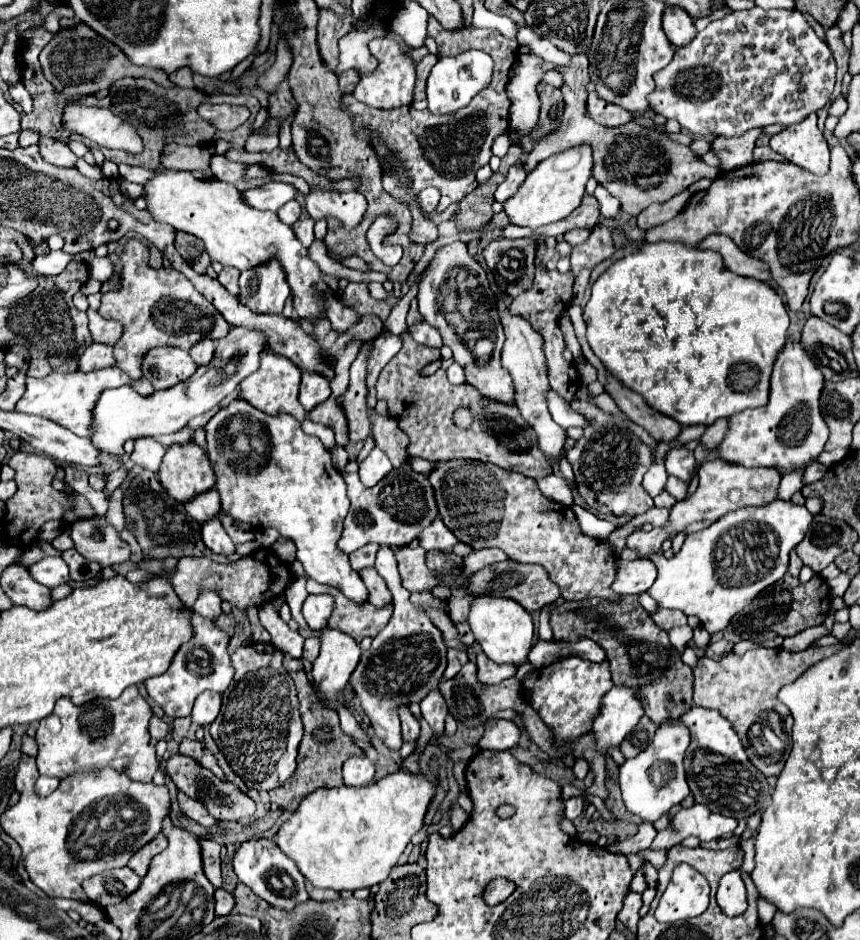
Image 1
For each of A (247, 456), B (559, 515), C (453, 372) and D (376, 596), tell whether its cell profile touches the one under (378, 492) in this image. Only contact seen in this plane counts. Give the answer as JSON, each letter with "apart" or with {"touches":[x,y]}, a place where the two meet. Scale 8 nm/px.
{"A":{"touches":[344,517]},"B":{"touches":[434,495]},"C":"apart","D":"apart"}

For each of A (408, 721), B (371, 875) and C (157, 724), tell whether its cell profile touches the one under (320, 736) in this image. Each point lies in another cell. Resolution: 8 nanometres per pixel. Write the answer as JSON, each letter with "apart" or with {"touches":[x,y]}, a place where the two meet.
{"A":"apart","B":{"touches":[315,790]},"C":"apart"}

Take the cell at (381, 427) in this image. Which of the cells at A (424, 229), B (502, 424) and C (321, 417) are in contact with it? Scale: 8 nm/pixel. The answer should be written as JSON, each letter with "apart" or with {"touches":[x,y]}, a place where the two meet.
{"A":"apart","B":{"touches":[404,434]},"C":"apart"}

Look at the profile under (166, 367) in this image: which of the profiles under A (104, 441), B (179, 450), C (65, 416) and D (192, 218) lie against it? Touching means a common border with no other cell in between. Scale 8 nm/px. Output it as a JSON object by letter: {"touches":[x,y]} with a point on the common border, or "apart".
{"A":{"touches":[177,382]},"B":"apart","C":{"touches":[149,382]},"D":"apart"}

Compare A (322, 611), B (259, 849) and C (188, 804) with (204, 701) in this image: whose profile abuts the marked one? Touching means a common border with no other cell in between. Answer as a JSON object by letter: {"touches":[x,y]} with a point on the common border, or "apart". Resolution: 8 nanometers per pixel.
{"A":"apart","B":"apart","C":"apart"}

